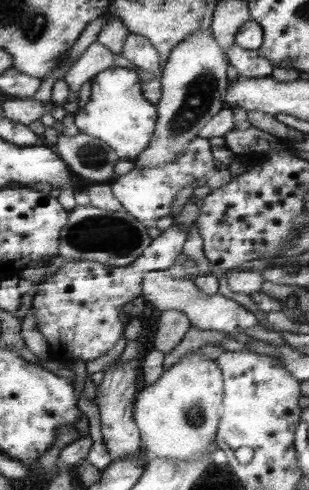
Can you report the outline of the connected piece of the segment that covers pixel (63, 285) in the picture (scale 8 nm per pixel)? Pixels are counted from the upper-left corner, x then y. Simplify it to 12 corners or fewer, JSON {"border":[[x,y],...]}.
{"border":[[171,225],[128,267],[56,256],[31,308],[50,351],[84,364],[124,331],[188,233]]}

